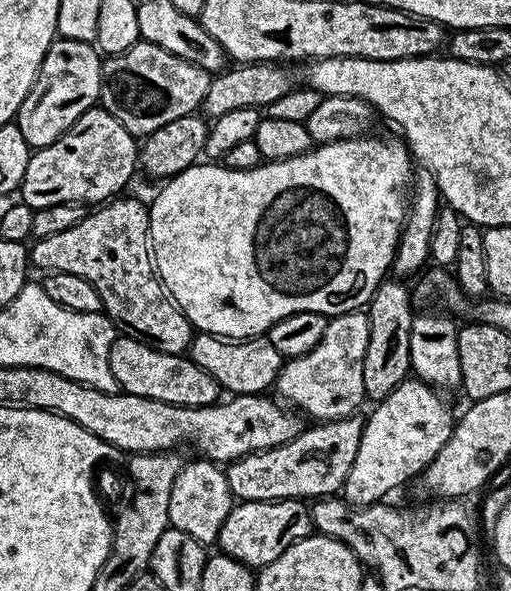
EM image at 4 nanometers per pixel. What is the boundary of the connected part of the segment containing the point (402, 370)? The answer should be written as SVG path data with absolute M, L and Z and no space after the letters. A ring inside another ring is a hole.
M387 279L381 281L376 287L374 292L374 297L370 301L368 306L368 316L370 319L370 334L368 335L368 351L364 351L364 391L366 392L366 397L371 400L371 402L377 403L384 400L388 395L392 395L392 391L396 391L402 385L402 382L407 380L411 376L412 370L410 368L410 332L412 331L412 323L416 316L415 310L410 310L410 305L412 306L412 293L409 288L405 289L402 285L403 282L398 279Z

